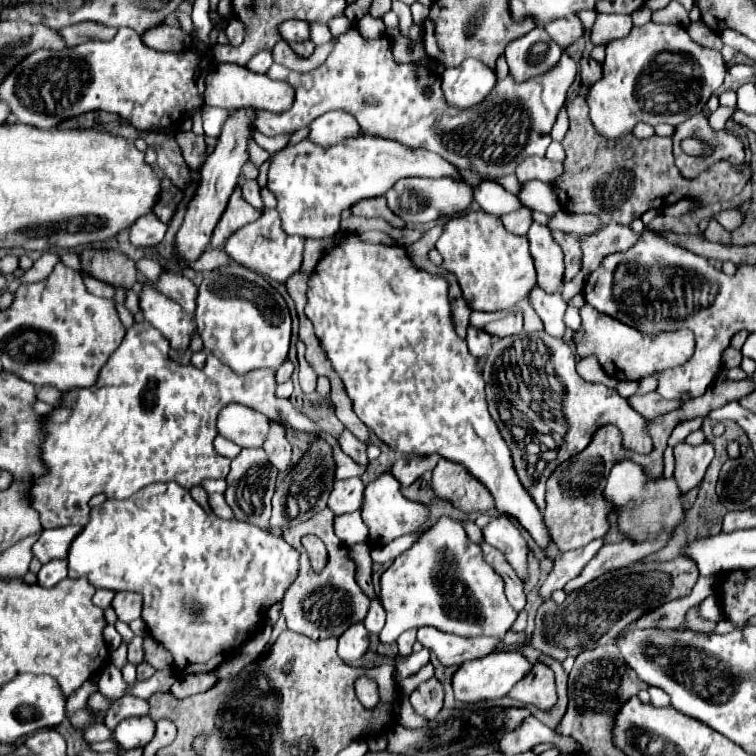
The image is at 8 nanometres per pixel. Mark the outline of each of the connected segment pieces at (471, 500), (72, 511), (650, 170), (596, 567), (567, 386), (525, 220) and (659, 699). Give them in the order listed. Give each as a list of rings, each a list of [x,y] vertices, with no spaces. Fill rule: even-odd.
[[[440,459],[434,467],[432,489],[440,499],[450,501],[464,513],[484,513],[494,509],[494,497],[486,485],[482,485],[476,477],[470,477],[470,473],[466,473],[466,467],[448,459]]]
[[[134,323],[126,331],[120,347],[102,367],[96,383],[90,387],[74,387],[64,391],[60,405],[54,407],[48,415],[42,415],[44,425],[40,425],[40,431],[46,435],[40,443],[40,461],[46,471],[24,481],[24,495],[38,511],[44,529],[86,525],[90,511],[88,501],[98,493],[104,493],[108,499],[126,499],[150,483],[175,481],[184,489],[192,489],[202,485],[204,479],[224,477],[230,471],[230,459],[218,455],[212,447],[212,441],[218,435],[218,411],[226,403],[234,401],[254,407],[270,419],[294,425],[296,429],[316,433],[320,431],[318,423],[300,413],[290,399],[278,399],[274,395],[274,369],[254,369],[246,375],[238,375],[212,355],[208,355],[204,369],[198,369],[190,363],[180,365],[178,361],[170,359],[168,351],[170,341],[158,329],[148,323]]]
[[[574,99],[566,105],[566,109],[570,117],[570,129],[562,139],[562,147],[566,151],[564,175],[558,177],[552,187],[562,203],[562,209],[568,213],[594,213],[600,217],[602,225],[608,221],[630,225],[648,209],[662,211],[674,201],[686,197],[702,199],[706,205],[730,201],[750,179],[750,169],[746,169],[746,173],[738,173],[738,169],[726,163],[714,165],[714,171],[706,171],[694,181],[682,177],[674,165],[672,137],[654,135],[650,139],[636,141],[632,157],[626,157],[620,143],[606,141],[600,133],[596,133],[588,117],[586,99]]]
[[[658,537],[658,541],[644,541],[644,543],[632,543],[632,541],[624,539],[622,543],[616,543],[616,545],[604,545],[588,561],[588,565],[582,569],[582,573],[564,585],[564,593],[572,593],[574,589],[580,589],[582,585],[594,581],[596,577],[600,577],[608,571],[636,563],[636,561],[644,559],[646,555],[662,549],[664,545],[666,545],[666,537]]]
[[[556,343],[554,347],[550,347],[550,363],[556,371],[556,377],[560,379],[562,387],[564,387],[564,397],[562,397],[562,413],[566,417],[566,423],[568,423],[568,433],[564,437],[564,443],[562,447],[558,449],[558,457],[554,461],[554,467],[552,471],[566,459],[574,457],[576,453],[580,453],[582,449],[588,447],[594,431],[602,425],[616,425],[620,427],[622,435],[624,435],[623,443],[626,447],[638,451],[638,453],[650,453],[653,449],[653,443],[648,433],[644,431],[644,425],[646,425],[646,419],[640,417],[624,397],[618,395],[616,389],[610,389],[606,385],[600,385],[600,383],[590,383],[586,379],[582,379],[576,371],[576,359],[574,359],[574,353],[572,349],[566,345],[566,343]]]
[[[520,209],[518,213],[510,213],[502,217],[506,229],[514,235],[526,235],[526,231],[532,225],[532,211],[530,209]]]
[[[648,687],[648,693],[650,693],[650,701],[654,705],[668,705],[670,703],[670,697],[666,691],[662,691],[660,687]]]

